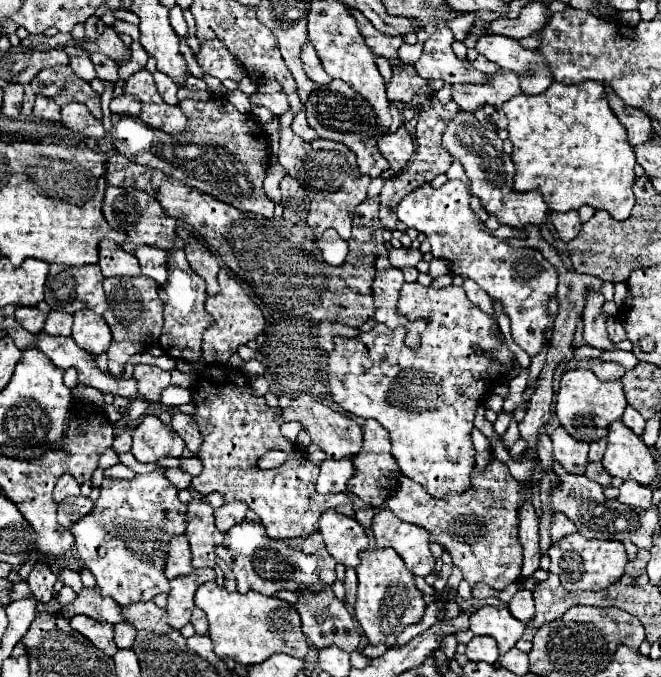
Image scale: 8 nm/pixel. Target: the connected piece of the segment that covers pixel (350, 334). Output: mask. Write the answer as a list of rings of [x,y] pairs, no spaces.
[[[324,320],[320,322],[320,346],[326,350],[326,352],[332,352],[334,350],[334,336],[344,336],[344,338],[354,338],[356,334],[360,334],[358,328],[350,328],[350,326],[344,326],[340,322],[330,322],[330,320]]]

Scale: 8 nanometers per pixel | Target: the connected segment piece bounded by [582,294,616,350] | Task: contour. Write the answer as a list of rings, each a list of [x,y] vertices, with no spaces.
[[[588,296],[588,304],[584,308],[584,342],[590,346],[596,346],[600,350],[614,350],[616,344],[608,338],[608,332],[604,328],[606,314],[602,314],[602,302],[604,296]]]

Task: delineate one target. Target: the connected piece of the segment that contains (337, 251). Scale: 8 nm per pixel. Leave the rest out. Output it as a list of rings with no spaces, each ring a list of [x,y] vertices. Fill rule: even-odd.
[[[328,228],[322,238],[318,240],[318,248],[322,250],[322,256],[328,264],[340,266],[348,256],[348,242],[338,236],[334,228]]]

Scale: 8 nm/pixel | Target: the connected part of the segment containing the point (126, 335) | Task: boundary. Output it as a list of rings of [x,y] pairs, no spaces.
[[[148,276],[136,278],[106,278],[104,290],[110,308],[104,320],[112,330],[112,344],[108,348],[108,372],[116,378],[124,374],[128,360],[138,352],[148,352],[162,334],[162,300],[158,298],[158,284]]]

